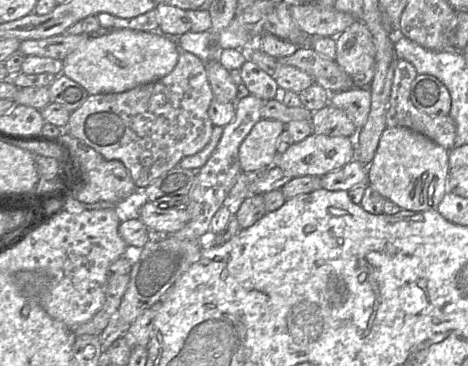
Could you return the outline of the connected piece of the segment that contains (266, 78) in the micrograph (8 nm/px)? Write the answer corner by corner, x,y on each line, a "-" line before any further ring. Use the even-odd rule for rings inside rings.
247,60
239,70
250,94
263,101
280,97
281,91
275,79
252,61

